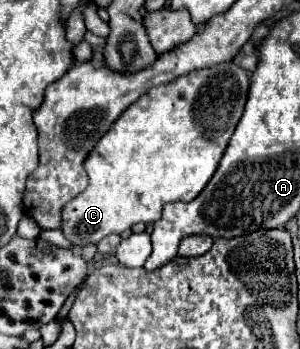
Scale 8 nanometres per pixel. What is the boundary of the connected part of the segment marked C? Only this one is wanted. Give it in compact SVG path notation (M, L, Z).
M226 61L204 71L192 71L180 75L178 79L152 87L136 103L132 103L120 119L114 121L114 127L96 143L90 151L84 169L90 177L88 187L62 209L62 233L78 249L88 243L98 243L110 233L122 233L134 223L156 223L162 215L162 207L170 201L192 201L206 187L218 163L224 155L224 149L244 113L248 99L250 73Z

